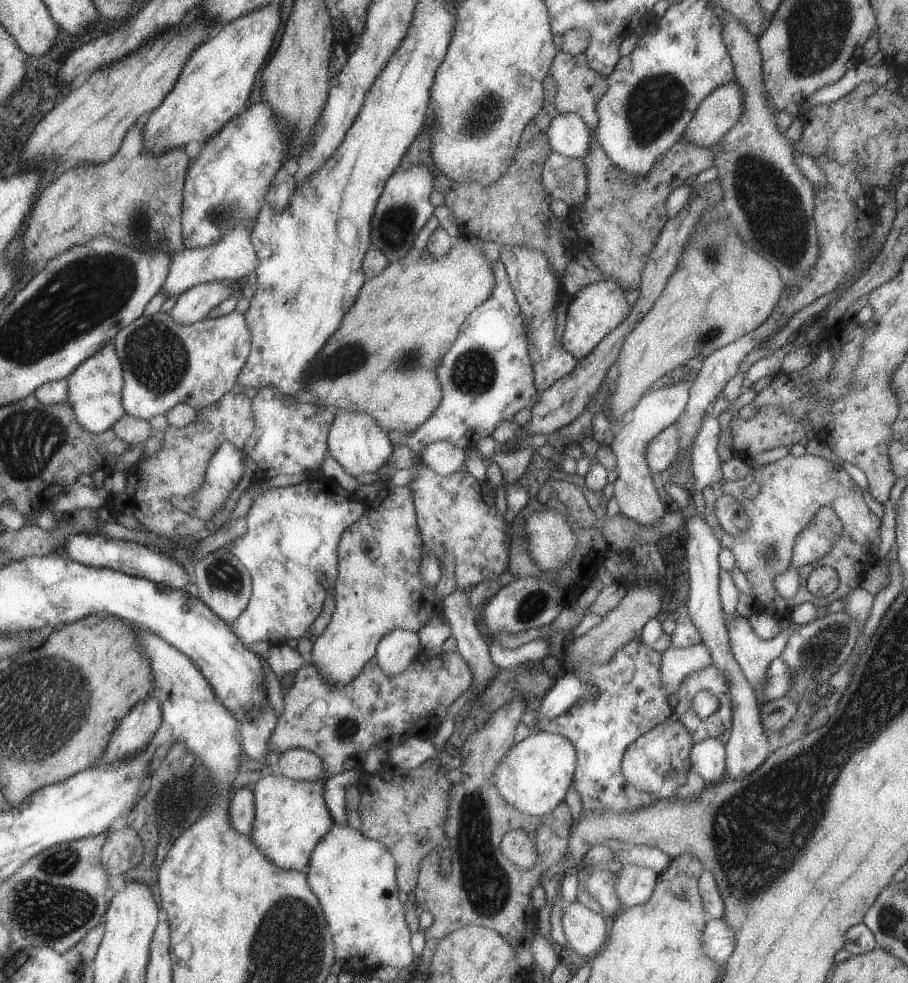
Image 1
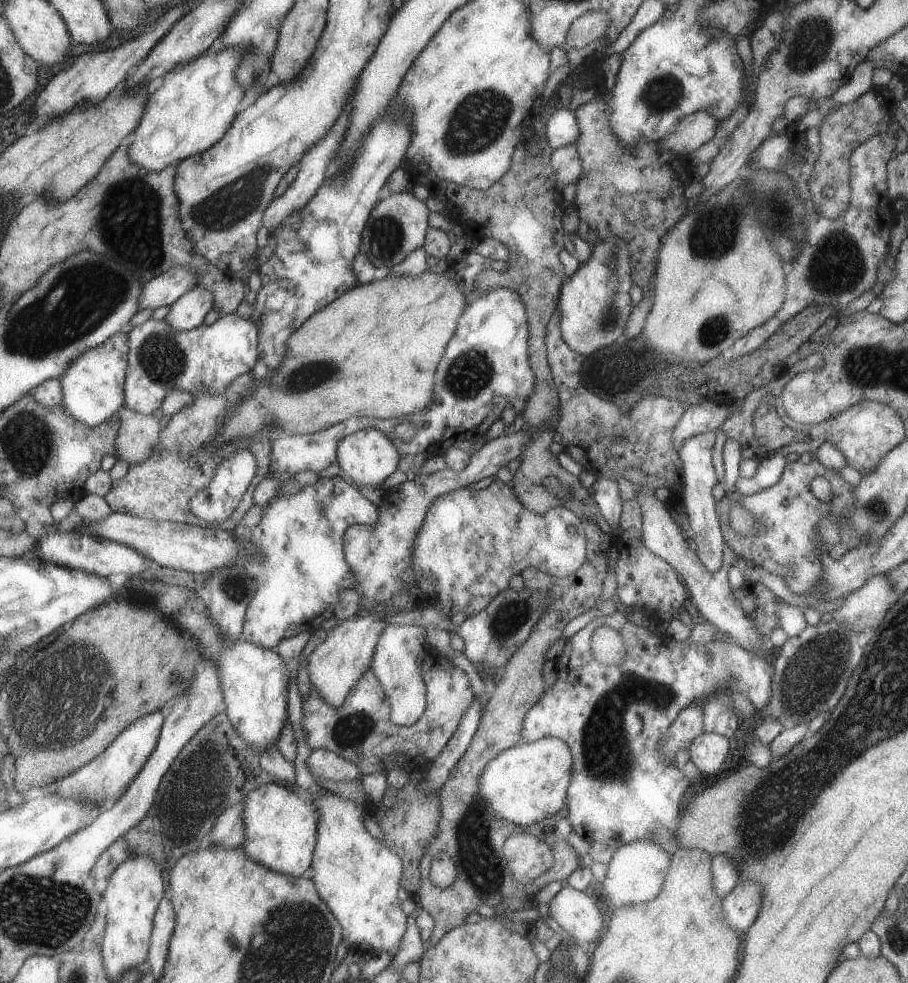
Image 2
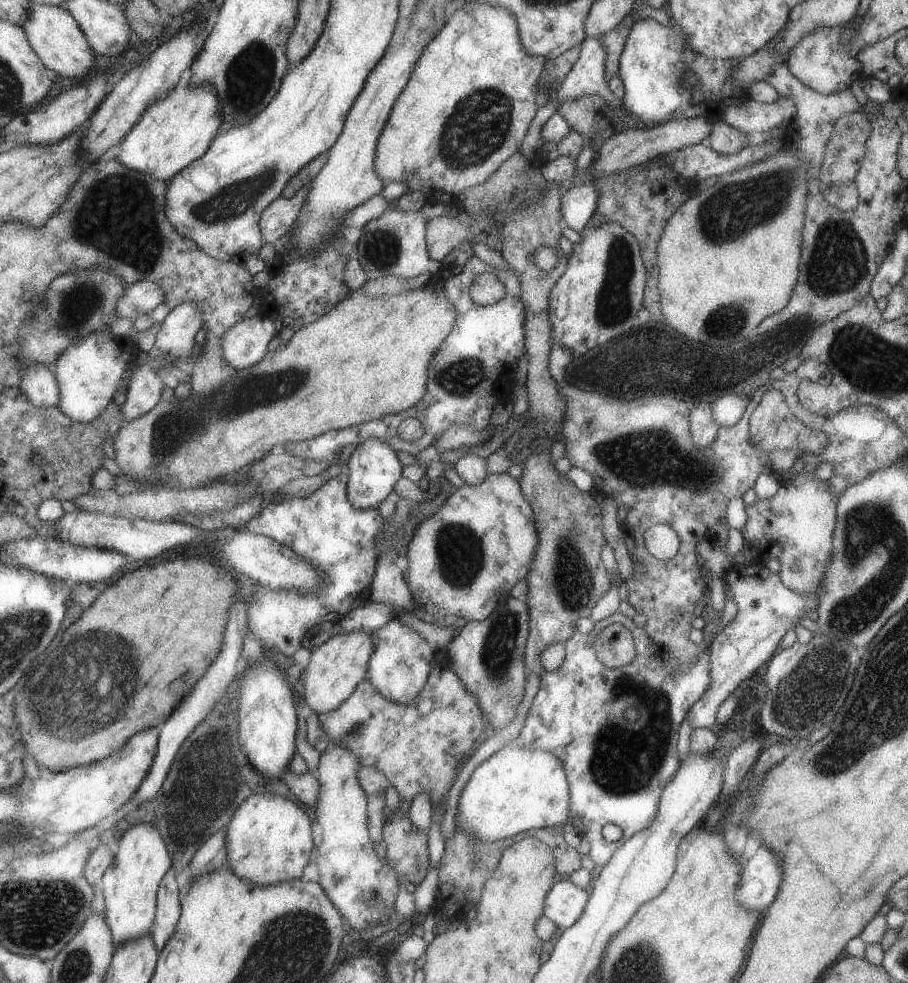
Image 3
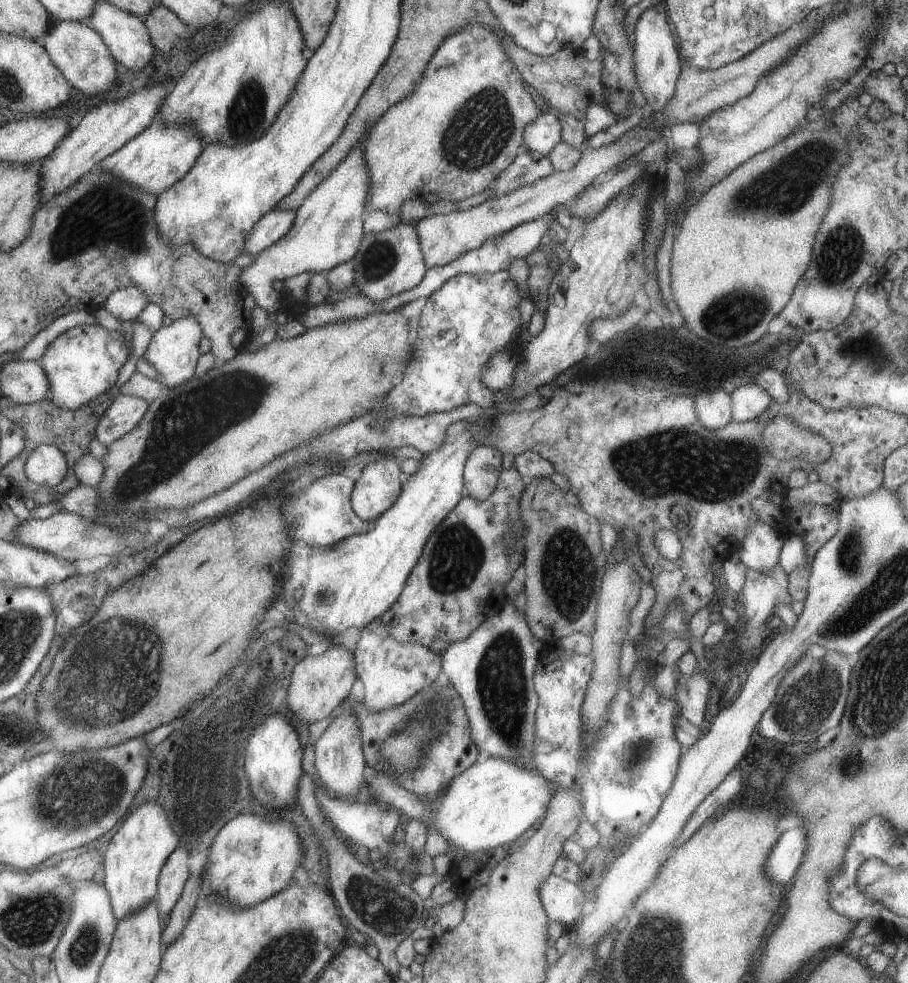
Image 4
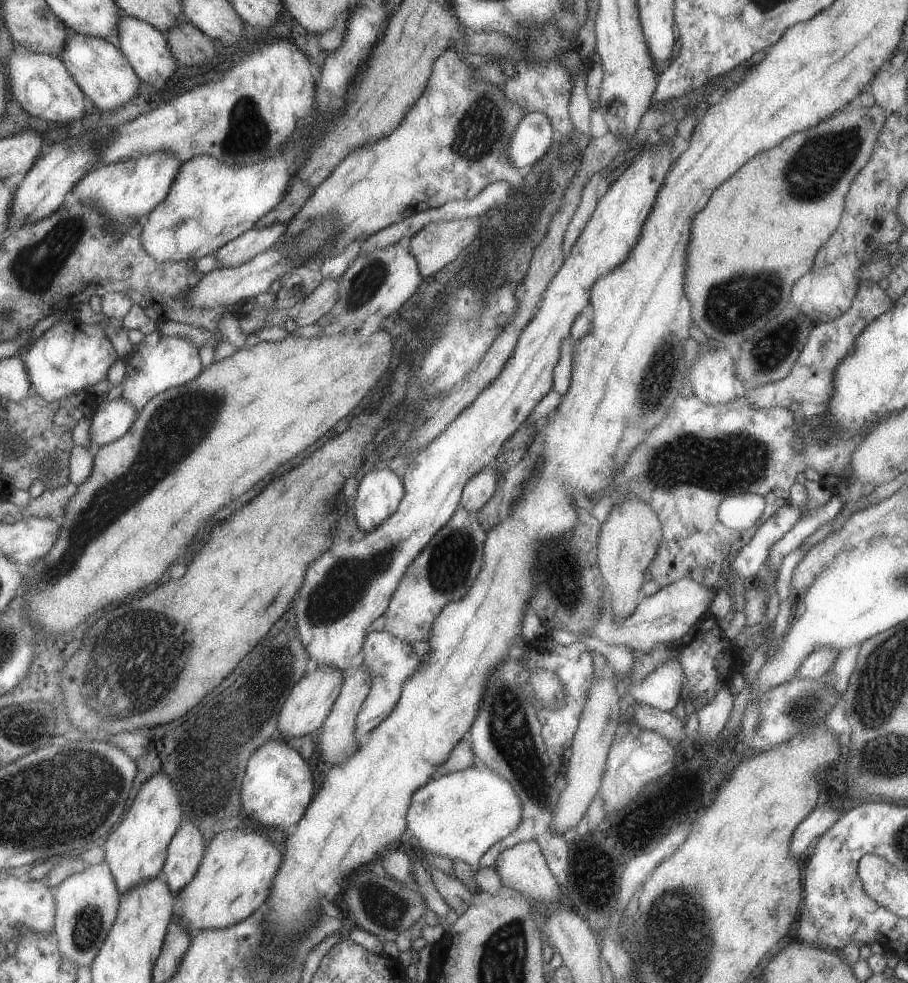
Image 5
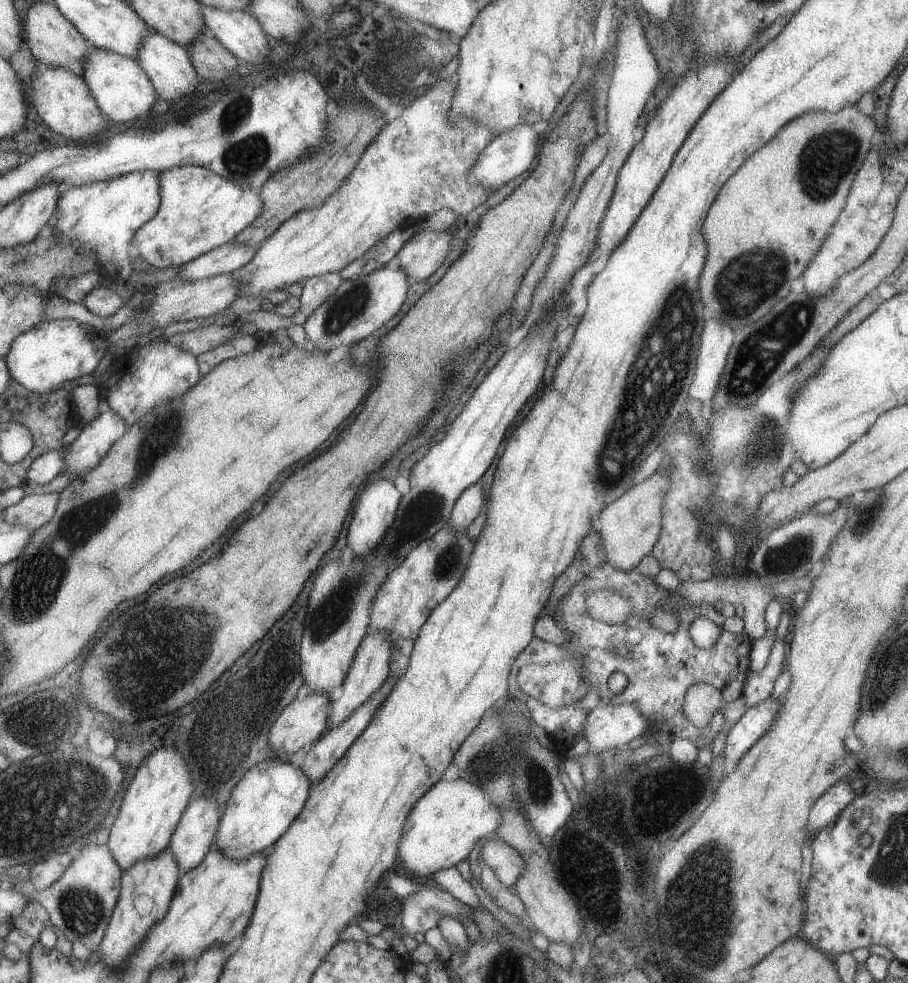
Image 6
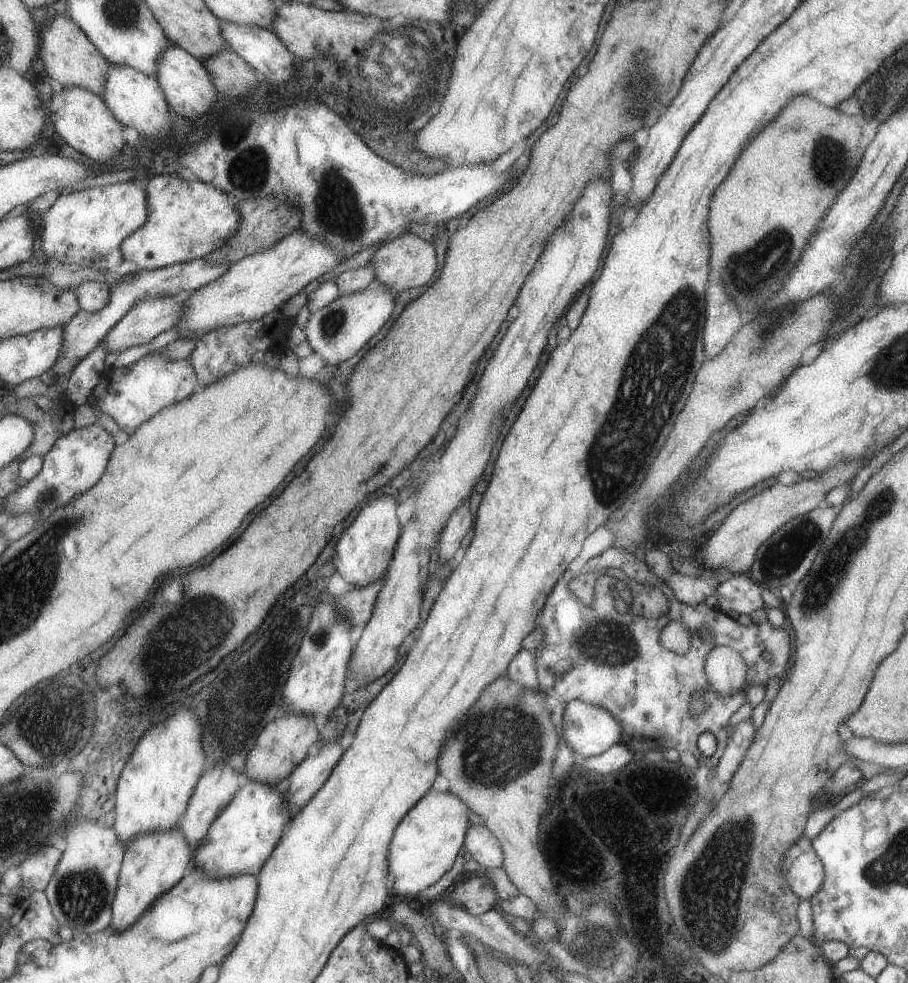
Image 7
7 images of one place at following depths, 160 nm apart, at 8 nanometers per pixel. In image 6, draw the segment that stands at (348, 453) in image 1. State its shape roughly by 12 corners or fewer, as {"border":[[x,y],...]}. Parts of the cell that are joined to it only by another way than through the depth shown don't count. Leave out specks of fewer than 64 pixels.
{"border":[[391,480],[367,484],[347,528],[353,559],[365,559],[394,523]]}

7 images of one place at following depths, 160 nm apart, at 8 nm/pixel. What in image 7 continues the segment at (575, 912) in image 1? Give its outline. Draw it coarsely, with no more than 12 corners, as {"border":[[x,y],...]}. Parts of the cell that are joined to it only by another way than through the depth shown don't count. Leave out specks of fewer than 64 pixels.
{"border":[[485,825],[464,832],[466,857],[483,868],[499,868],[502,850]]}

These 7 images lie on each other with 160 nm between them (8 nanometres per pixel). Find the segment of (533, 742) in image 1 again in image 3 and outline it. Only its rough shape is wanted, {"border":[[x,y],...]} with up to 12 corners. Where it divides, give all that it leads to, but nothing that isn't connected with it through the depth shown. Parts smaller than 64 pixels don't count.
{"border":[[510,743],[472,771],[454,824],[480,841],[568,822],[549,752]]}

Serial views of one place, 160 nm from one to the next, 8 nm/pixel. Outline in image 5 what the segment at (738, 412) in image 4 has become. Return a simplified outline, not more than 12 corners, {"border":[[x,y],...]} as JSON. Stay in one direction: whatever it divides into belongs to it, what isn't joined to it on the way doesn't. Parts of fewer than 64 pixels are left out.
{"border":[[861,282],[845,314],[814,325],[789,373],[741,390],[753,408],[827,404],[835,368],[892,301]]}

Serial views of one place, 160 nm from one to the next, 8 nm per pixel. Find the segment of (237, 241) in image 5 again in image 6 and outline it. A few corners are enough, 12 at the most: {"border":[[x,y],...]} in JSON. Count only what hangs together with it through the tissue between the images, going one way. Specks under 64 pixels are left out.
{"border":[[222,244],[176,267],[194,281],[233,273],[251,260],[252,249]]}

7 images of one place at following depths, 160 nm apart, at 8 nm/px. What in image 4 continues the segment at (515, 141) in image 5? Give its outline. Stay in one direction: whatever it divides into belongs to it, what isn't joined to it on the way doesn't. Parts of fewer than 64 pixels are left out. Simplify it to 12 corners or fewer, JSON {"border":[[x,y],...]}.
{"border":[[552,111],[537,116],[522,132],[525,151],[548,156],[560,141]]}

